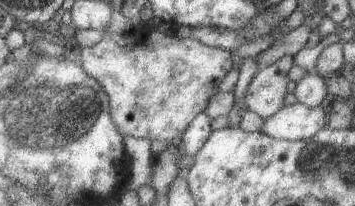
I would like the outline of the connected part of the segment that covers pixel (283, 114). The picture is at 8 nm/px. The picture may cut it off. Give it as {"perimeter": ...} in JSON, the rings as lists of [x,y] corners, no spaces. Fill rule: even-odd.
{"perimeter":[[[300,102],[283,107],[265,121],[260,132],[279,140],[311,139],[329,127],[329,107],[329,102],[317,108],[309,108]]]}

